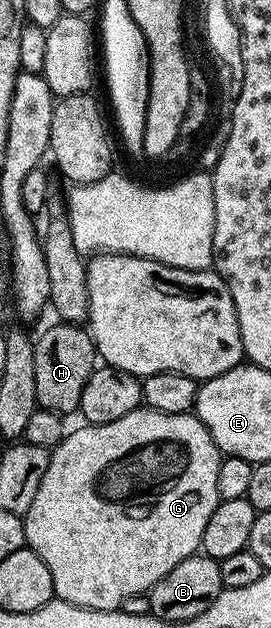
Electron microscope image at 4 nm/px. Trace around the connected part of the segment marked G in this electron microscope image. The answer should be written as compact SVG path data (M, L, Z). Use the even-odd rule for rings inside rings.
M140 409L133 413L125 413L125 417L121 417L117 421L93 423L82 426L83 427L77 428L76 431L68 430L66 434L64 434L63 440L61 440L61 442L51 451L49 469L45 469L45 477L41 477L41 485L37 485L37 497L33 497L33 505L28 509L26 515L23 516L25 537L27 538L27 546L37 553L37 557L41 557L41 561L45 561L45 565L49 565L49 573L53 577L55 598L62 599L63 602L72 603L78 607L88 607L91 611L118 611L122 608L123 602L126 601L126 599L148 594L151 587L157 585L157 581L161 581L161 577L165 577L165 573L169 573L169 569L177 569L177 565L181 565L181 561L185 561L188 557L196 554L196 552L202 548L205 525L209 525L209 517L213 517L213 513L221 501L219 494L217 493L217 475L221 462L221 452L217 449L213 437L209 437L209 429L205 429L205 425L193 413L182 415L181 413L161 413L160 411L153 411L150 409Z

